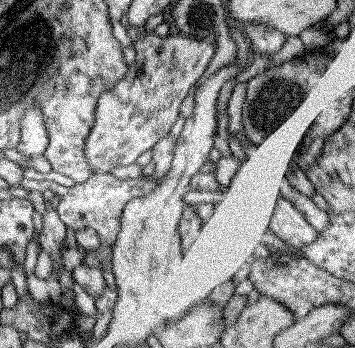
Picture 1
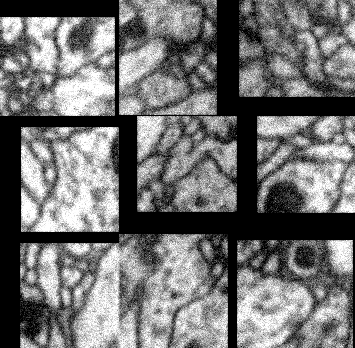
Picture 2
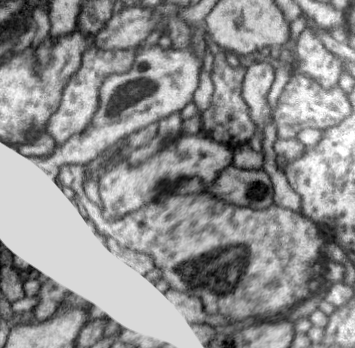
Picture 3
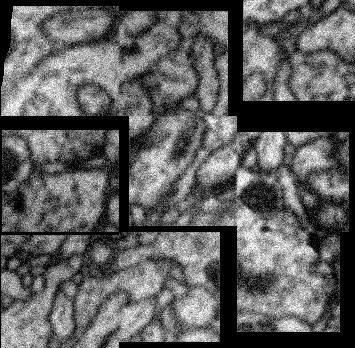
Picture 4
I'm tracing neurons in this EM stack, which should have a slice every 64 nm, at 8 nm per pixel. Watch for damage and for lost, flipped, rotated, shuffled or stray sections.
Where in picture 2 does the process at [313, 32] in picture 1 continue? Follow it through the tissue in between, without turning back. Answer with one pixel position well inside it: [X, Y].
[301, 141]

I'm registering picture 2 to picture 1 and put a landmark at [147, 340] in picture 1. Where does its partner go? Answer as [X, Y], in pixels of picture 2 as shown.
[114, 326]

